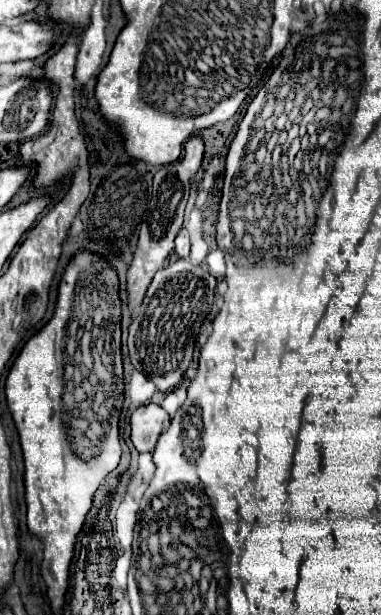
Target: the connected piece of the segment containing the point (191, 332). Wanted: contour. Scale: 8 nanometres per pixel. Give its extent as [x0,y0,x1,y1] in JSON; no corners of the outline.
[127,259,217,393]

